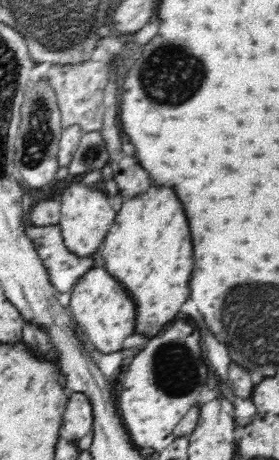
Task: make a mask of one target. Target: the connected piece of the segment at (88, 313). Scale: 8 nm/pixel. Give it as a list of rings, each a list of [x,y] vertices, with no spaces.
[[[104,265],[90,268],[71,289],[71,299],[66,307],[79,331],[88,336],[88,343],[102,353],[121,351],[126,337],[134,333],[136,327],[136,302],[126,292]]]

